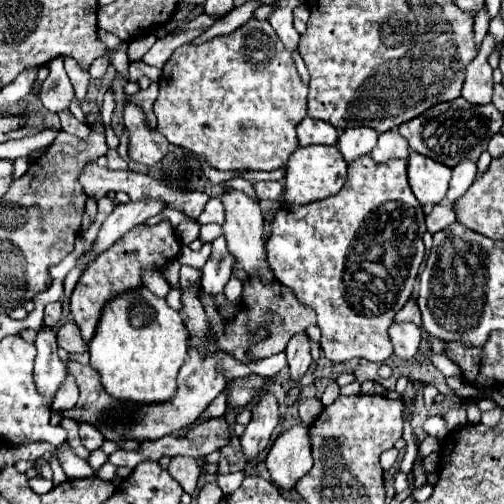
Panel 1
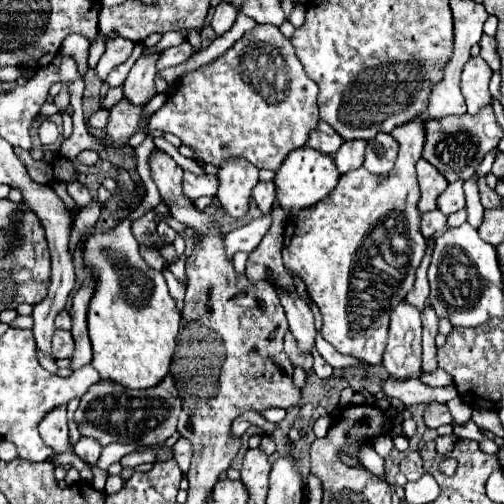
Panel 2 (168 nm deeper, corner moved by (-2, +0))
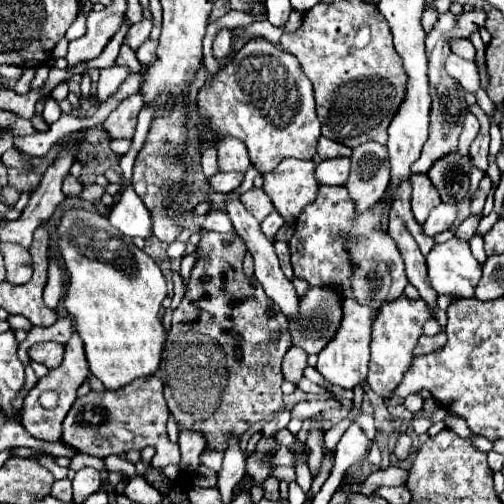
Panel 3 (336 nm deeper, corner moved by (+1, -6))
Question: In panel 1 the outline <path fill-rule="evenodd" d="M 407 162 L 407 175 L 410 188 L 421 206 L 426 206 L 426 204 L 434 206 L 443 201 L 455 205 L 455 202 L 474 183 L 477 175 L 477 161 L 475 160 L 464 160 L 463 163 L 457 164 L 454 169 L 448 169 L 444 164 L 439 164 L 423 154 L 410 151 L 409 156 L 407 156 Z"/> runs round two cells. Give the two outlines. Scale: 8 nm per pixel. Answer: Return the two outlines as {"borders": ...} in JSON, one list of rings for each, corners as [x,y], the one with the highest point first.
{"borders":[[[[410,151],[407,162],[410,188],[421,206],[445,201],[452,169],[415,151]]],[[[464,160],[463,163],[457,164],[452,169],[452,177],[450,179],[449,188],[445,197],[445,201],[449,204],[455,205],[455,202],[463,196],[463,194],[470,188],[471,184],[477,175],[477,161]]]]}

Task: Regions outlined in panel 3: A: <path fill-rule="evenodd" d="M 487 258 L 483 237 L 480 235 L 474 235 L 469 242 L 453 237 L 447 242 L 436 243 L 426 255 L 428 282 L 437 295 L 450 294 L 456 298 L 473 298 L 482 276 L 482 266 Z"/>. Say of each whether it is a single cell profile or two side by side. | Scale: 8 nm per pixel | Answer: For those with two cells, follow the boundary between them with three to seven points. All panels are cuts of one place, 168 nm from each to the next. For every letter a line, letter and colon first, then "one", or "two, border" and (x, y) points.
A: two, border (468, 242), (472, 256), (481, 267)

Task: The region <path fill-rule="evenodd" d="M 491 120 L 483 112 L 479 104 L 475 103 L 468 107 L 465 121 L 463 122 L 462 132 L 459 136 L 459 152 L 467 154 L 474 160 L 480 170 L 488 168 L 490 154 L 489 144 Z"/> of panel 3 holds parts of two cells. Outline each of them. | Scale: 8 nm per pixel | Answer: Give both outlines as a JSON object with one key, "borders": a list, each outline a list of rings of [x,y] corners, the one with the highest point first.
{"borders":[[[[477,103],[468,107],[468,113],[473,114],[473,116],[477,118],[480,124],[479,132],[477,133],[475,140],[473,140],[473,143],[469,147],[469,156],[474,160],[475,165],[479,167],[480,170],[485,171],[490,163],[489,131],[491,128],[491,120]]],[[[467,113],[465,121],[463,122],[462,132],[459,136],[459,152],[461,154],[469,153],[469,147],[475,140],[477,133],[479,132],[480,124],[473,114]]]]}

